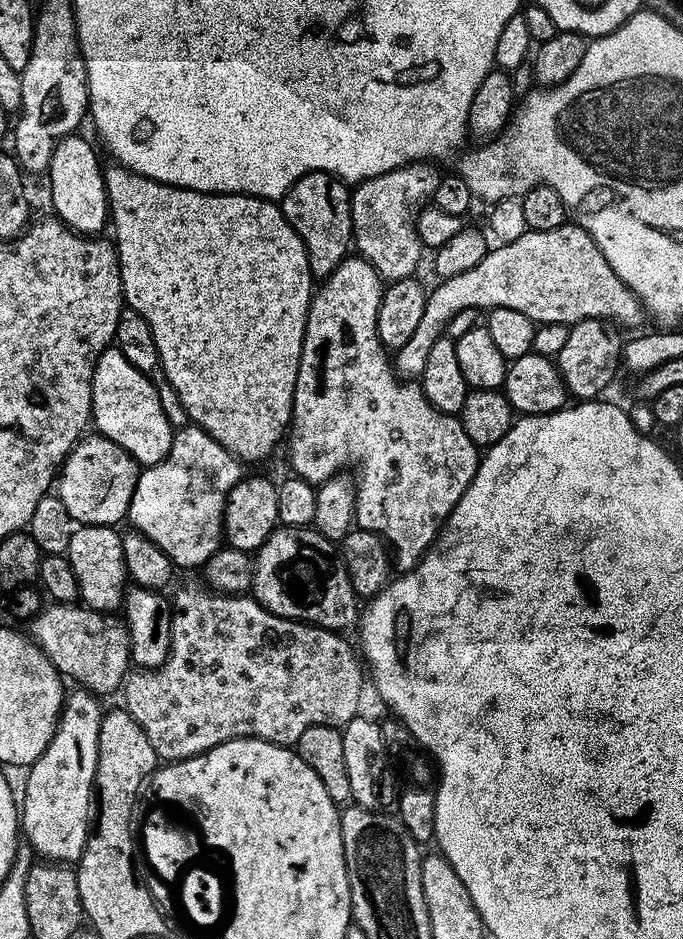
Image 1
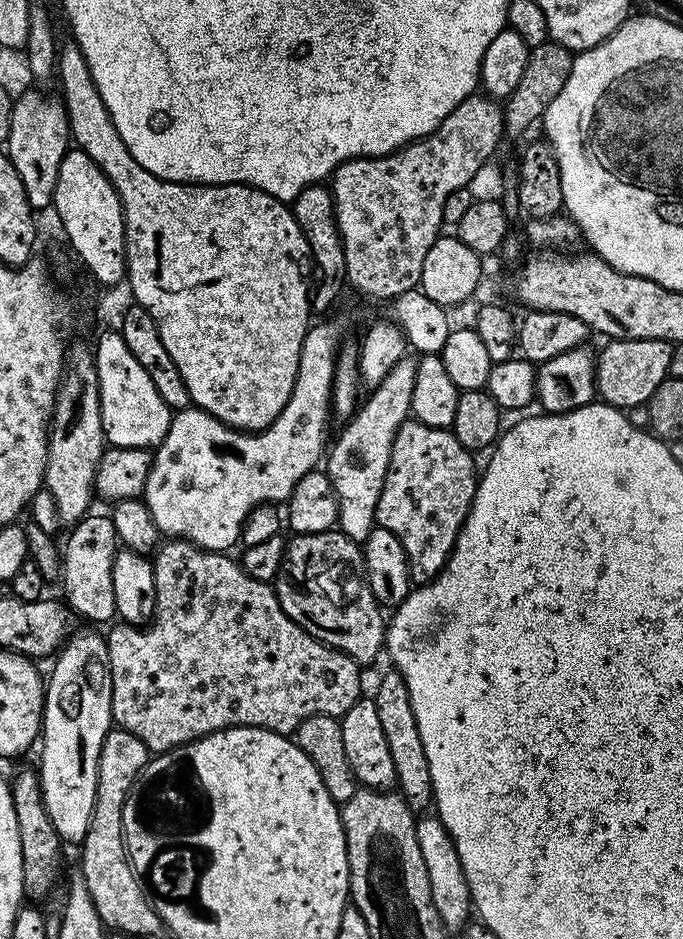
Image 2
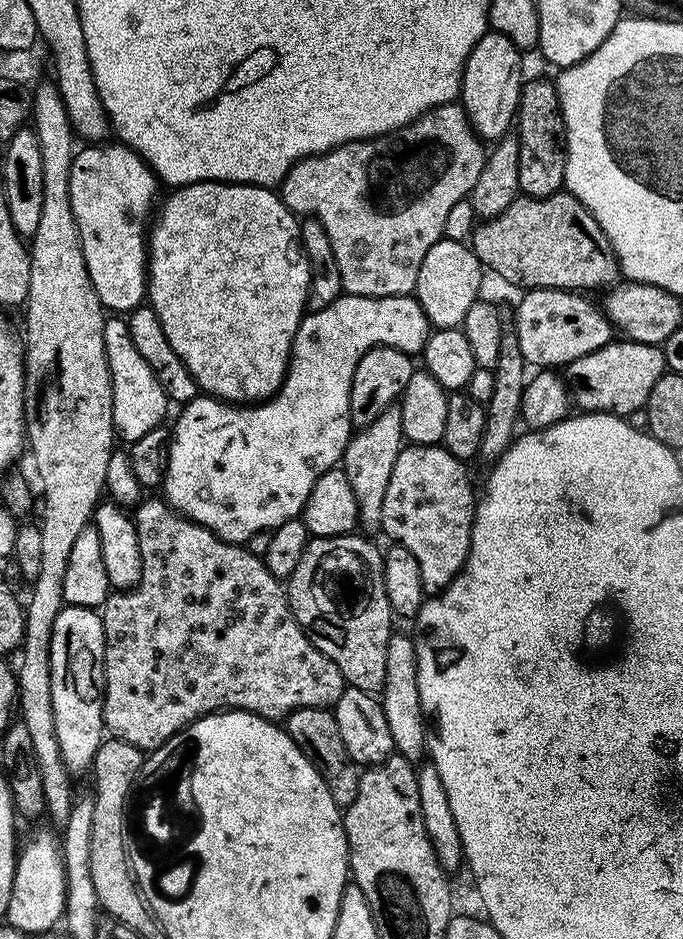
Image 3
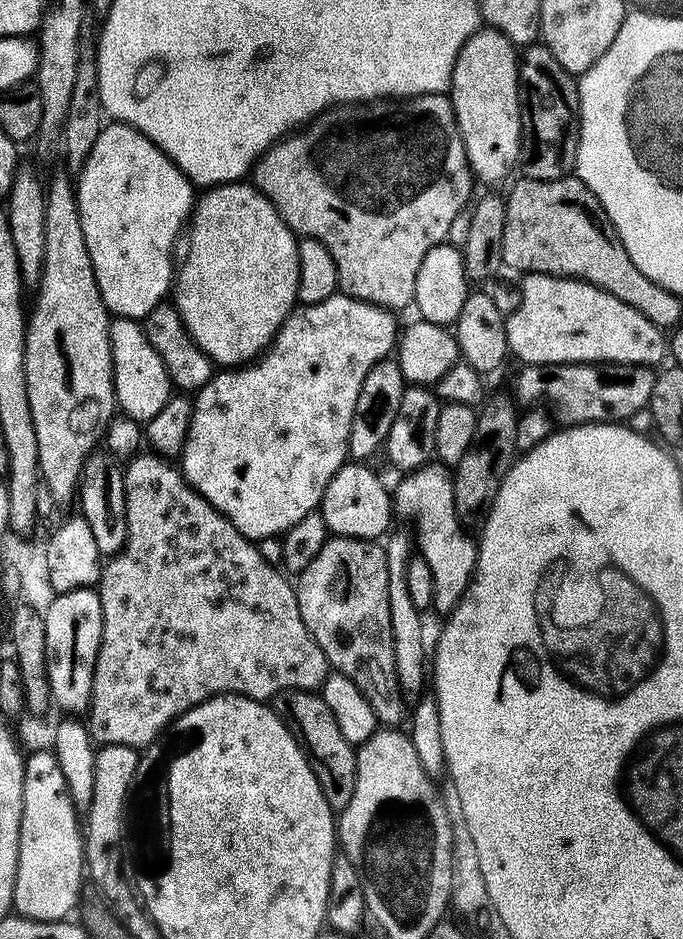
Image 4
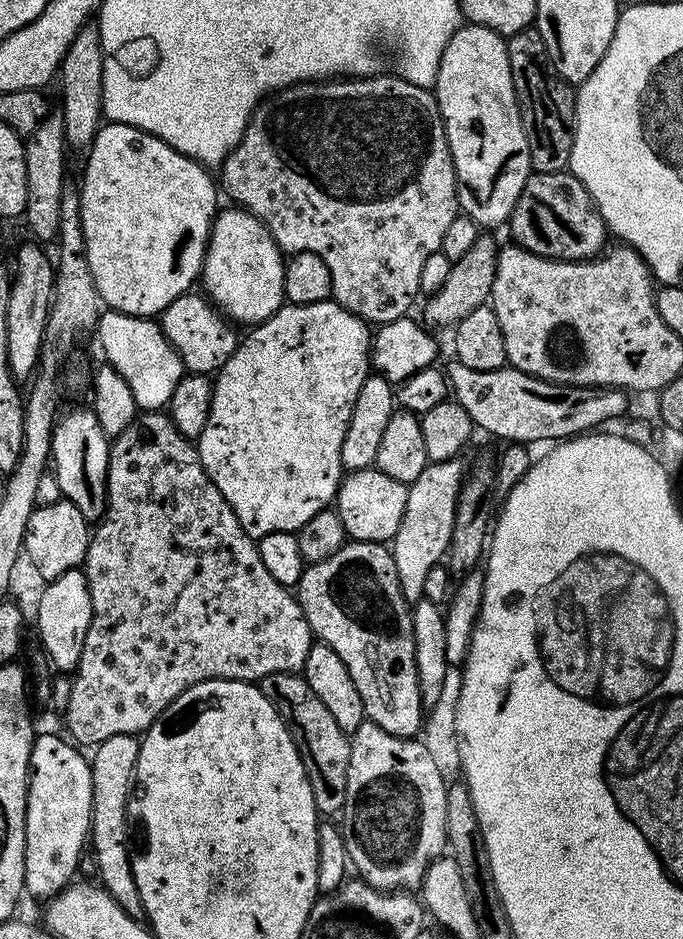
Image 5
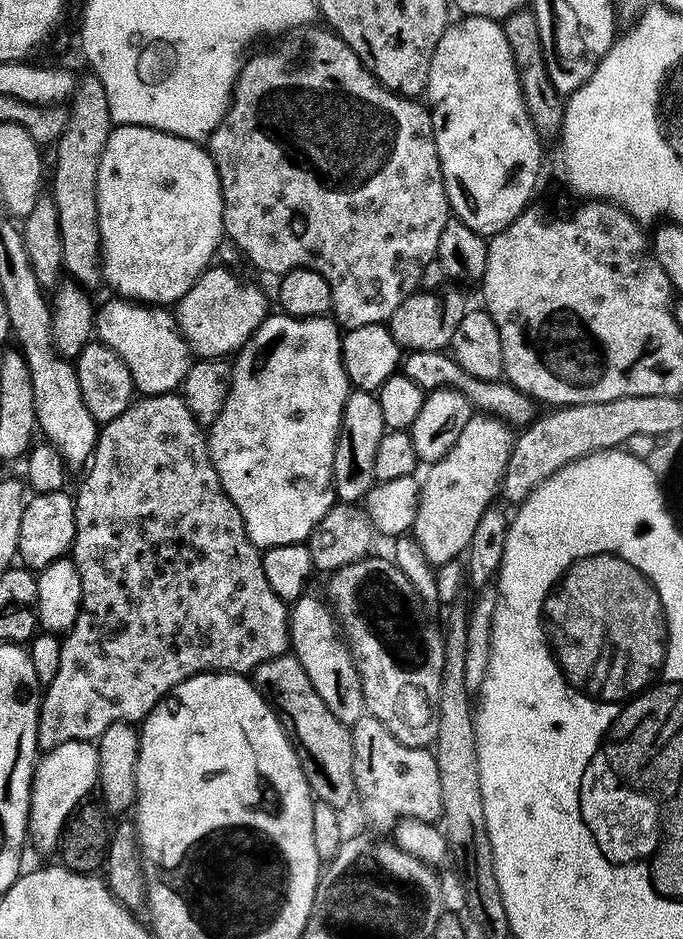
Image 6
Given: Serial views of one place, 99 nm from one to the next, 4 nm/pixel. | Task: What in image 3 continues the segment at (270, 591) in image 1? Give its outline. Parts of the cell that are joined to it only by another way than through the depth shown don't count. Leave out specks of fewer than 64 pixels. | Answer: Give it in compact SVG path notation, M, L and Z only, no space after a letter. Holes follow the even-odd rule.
M363 535L317 536L309 539L306 550L294 566L294 574L286 581L288 604L300 628L310 638L310 642L326 658L338 666L345 685L363 692L379 693L386 678L386 646L394 631L394 613L386 598L384 585L384 557L381 549L376 549Z

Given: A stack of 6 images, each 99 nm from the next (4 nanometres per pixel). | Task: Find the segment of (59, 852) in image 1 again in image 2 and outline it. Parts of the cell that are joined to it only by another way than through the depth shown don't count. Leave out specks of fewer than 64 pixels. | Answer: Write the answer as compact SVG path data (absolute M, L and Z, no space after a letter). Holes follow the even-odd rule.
M80 632L69 635L66 643L59 649L55 657L56 665L52 668L52 677L49 675L46 680L46 691L44 694L44 723L42 725L42 735L38 740L38 749L40 748L40 766L38 773L41 788L41 800L44 803L46 814L49 815L50 822L53 823L54 830L60 835L61 841L69 844L79 845L87 836L91 828L92 819L95 814L96 787L98 786L98 766L99 755L102 754L104 739L108 737L114 725L112 722L112 675L106 663L108 659L108 645L103 635L99 636L96 632Z

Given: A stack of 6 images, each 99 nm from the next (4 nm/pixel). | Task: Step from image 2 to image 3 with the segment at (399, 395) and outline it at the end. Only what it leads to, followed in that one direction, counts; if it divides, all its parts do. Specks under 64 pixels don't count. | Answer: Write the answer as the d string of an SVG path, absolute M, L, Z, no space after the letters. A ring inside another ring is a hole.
M393 406L387 408L378 418L374 418L374 422L370 422L370 426L359 429L346 446L342 467L348 479L348 485L352 488L352 497L356 500L359 527L361 529L364 527L365 533L381 531L382 498L386 498L390 470L394 470L394 462L405 444L400 409Z

